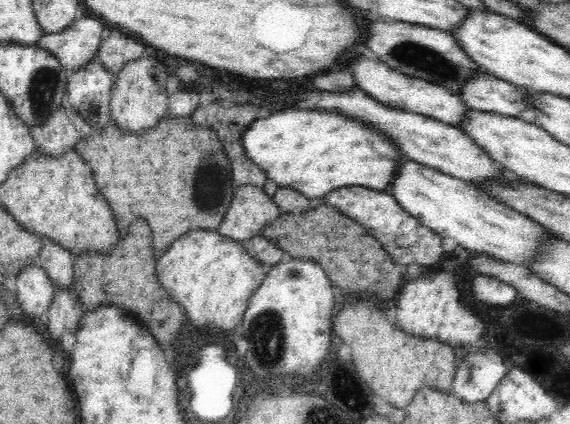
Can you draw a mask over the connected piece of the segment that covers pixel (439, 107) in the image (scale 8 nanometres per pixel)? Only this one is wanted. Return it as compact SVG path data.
M356 55L356 57L348 59L346 67L352 74L356 87L376 99L376 102L384 104L385 107L424 115L453 127L462 127L466 122L469 111L467 105L460 100L458 94L453 94L448 88L434 85L417 77L404 75L375 57L366 59L362 55Z

